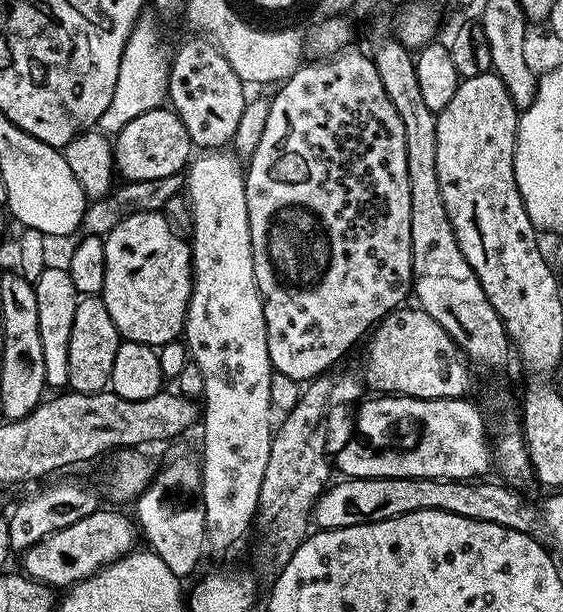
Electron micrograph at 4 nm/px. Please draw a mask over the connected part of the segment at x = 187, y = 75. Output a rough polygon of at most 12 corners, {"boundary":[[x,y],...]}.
{"boundary":[[209,38],[170,57],[167,100],[193,146],[220,151],[245,82]]}

